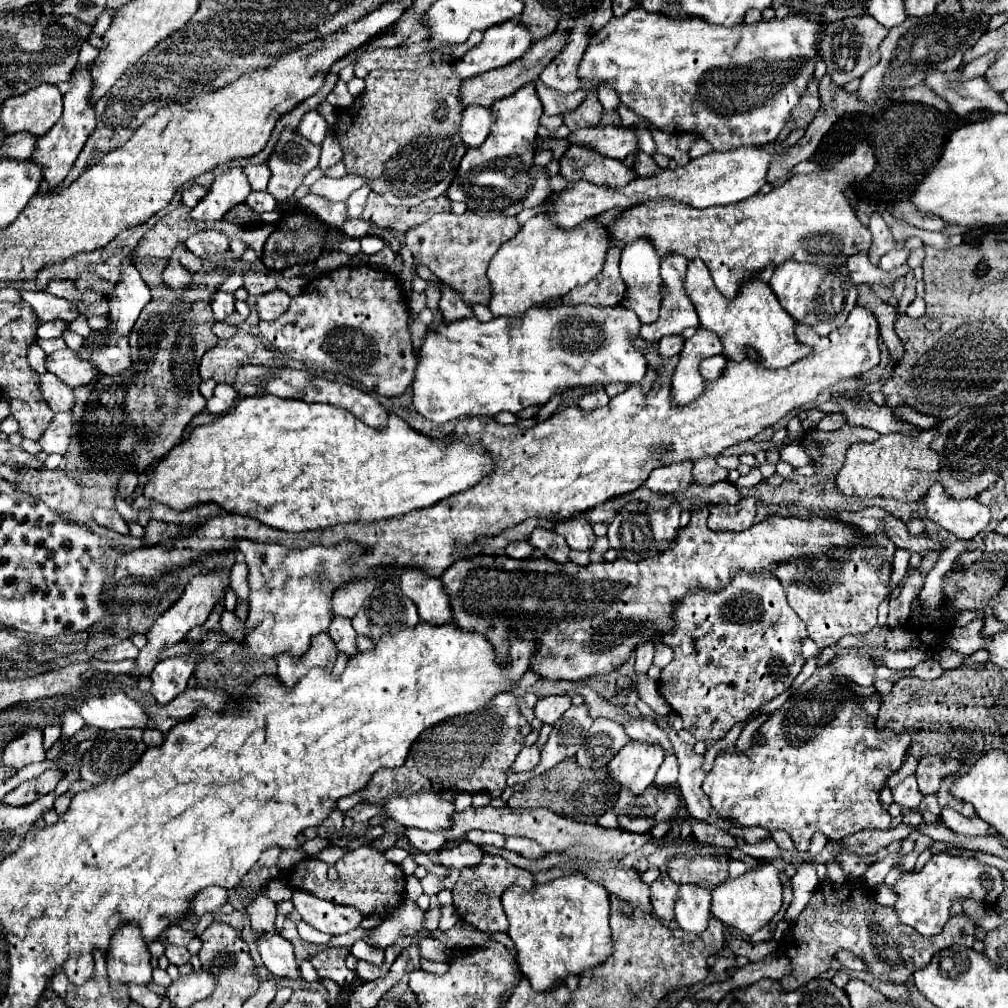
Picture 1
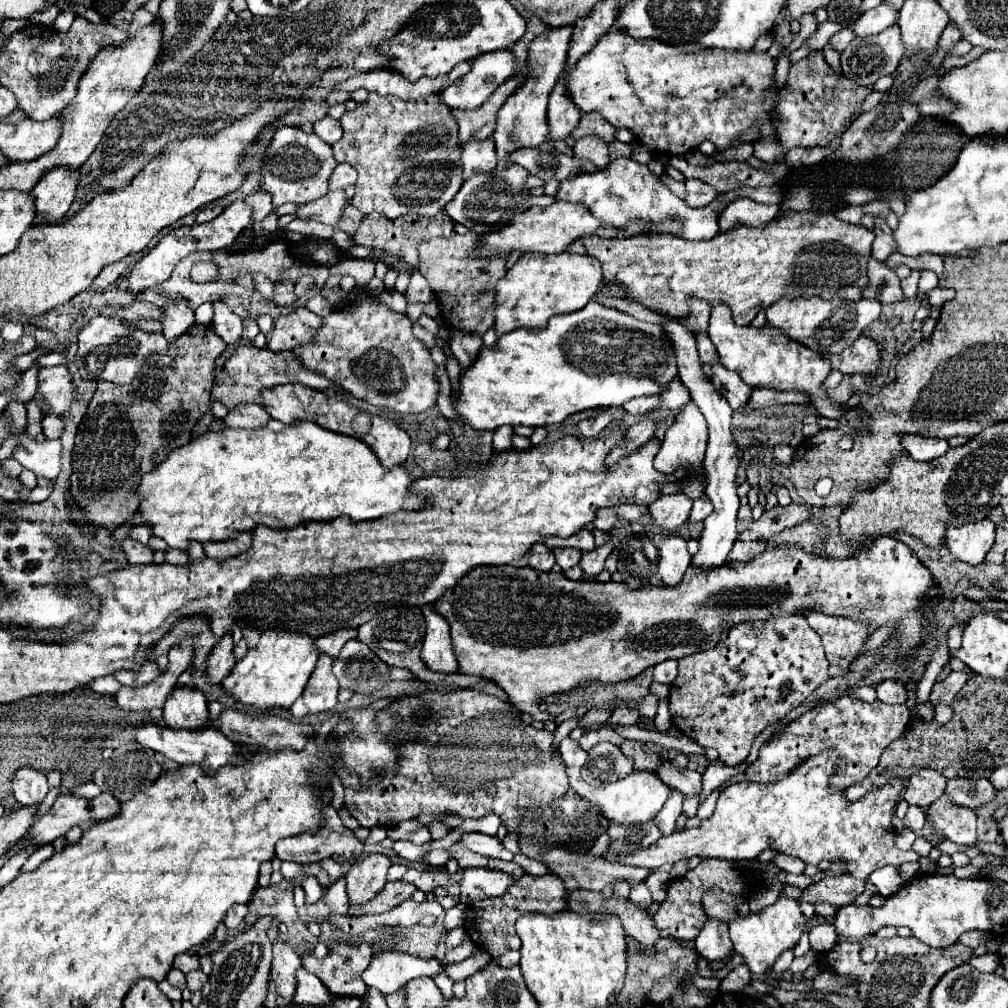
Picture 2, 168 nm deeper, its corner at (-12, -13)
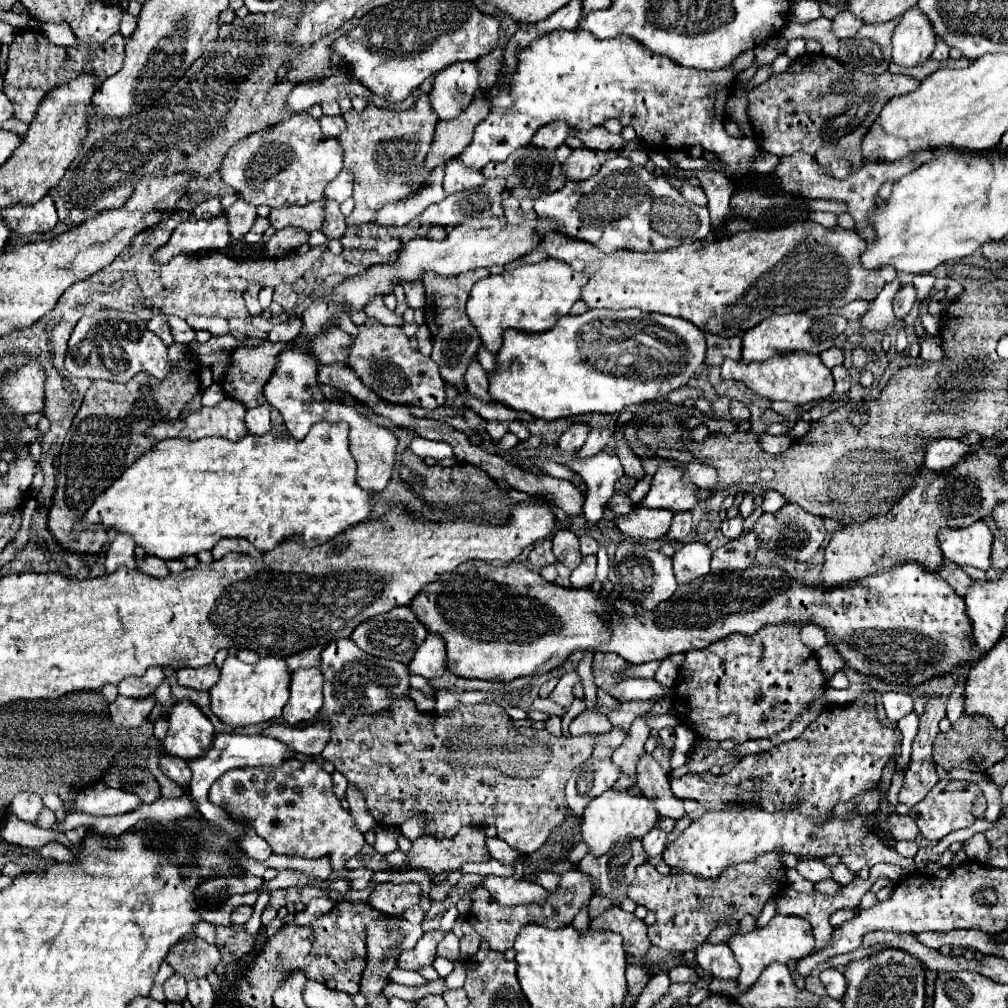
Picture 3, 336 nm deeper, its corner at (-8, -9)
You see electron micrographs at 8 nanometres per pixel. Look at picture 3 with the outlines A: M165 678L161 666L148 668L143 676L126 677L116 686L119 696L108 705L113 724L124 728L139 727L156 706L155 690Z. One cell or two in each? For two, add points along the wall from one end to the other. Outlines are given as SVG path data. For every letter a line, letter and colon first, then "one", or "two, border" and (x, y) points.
A: two, border (119, 695), (127, 697), (153, 695)

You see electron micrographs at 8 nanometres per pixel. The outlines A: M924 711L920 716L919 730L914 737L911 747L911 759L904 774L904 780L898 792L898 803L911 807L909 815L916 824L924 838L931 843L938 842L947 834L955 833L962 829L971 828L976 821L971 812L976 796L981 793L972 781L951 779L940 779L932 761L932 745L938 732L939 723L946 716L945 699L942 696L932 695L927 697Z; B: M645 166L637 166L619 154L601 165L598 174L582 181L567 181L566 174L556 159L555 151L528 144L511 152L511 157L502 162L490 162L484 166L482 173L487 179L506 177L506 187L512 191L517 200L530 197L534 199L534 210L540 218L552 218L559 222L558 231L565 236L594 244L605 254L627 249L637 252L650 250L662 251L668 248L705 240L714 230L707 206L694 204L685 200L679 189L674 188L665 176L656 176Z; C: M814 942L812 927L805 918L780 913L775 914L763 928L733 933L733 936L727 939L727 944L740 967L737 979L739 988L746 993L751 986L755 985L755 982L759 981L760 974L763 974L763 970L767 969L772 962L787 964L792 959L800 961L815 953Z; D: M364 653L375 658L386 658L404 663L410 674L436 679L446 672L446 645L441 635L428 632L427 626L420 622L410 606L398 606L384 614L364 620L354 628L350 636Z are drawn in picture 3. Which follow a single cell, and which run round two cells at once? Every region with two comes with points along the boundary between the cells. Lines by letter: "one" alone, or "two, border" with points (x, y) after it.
A: two, border (940, 779), (920, 801), (911, 807)
B: two, border (567, 181), (558, 189), (542, 192), (534, 199)
C: one
D: two, border (429, 633), (416, 647), (407, 666)

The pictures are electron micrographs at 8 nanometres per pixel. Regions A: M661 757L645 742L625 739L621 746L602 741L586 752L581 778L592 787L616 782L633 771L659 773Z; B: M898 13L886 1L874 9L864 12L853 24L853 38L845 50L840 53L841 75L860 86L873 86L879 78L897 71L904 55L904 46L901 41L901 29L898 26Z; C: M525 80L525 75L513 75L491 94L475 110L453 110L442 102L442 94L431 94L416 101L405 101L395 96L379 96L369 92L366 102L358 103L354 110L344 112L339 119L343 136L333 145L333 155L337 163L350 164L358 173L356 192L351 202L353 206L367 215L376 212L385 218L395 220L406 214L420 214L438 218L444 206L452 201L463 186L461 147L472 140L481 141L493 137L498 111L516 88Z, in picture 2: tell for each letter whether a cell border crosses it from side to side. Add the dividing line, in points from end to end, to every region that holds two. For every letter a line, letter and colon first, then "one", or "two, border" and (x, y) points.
A: two, border (619, 746), (621, 751), (632, 759), (633, 770)
B: two, border (896, 24), (890, 25), (886, 29), (872, 35), (855, 37)
C: two, border (453, 111), (453, 118), (457, 123), (457, 139), (460, 147)

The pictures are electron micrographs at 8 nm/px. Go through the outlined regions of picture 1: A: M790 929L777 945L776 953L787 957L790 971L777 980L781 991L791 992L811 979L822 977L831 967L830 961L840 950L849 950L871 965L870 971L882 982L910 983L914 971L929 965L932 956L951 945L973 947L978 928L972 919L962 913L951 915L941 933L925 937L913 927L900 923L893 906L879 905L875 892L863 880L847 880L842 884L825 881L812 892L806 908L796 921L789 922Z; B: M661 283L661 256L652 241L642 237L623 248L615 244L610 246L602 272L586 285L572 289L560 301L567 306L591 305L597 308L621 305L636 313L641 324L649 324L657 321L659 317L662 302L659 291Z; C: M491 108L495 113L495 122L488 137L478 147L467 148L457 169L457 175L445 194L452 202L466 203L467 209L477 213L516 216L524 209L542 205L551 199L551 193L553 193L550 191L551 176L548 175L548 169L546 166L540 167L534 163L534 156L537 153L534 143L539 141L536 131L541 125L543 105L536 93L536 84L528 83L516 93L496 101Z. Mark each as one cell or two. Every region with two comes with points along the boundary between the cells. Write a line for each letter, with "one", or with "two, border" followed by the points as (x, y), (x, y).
A: one
B: two, border (621, 248), (618, 270), (626, 285), (621, 304)
C: one

